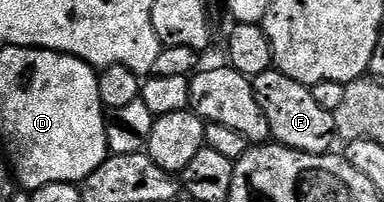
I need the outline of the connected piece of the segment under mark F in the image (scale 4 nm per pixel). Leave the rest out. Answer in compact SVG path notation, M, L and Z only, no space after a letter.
M275 67L262 71L251 82L254 99L258 99L258 107L262 107L266 123L270 123L271 140L275 144L303 153L327 153L333 148L332 141L337 140L334 115L314 100L309 86L290 79L290 75L282 75Z

